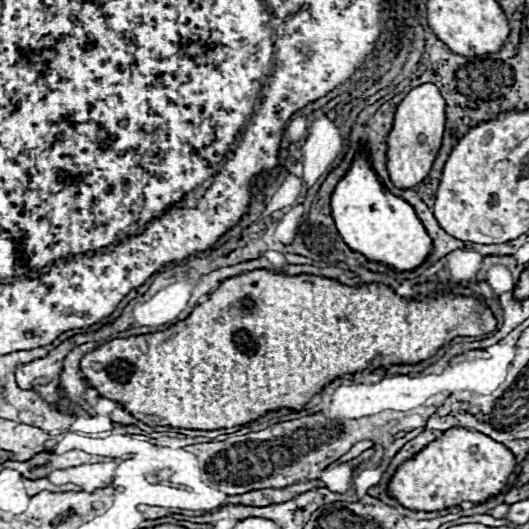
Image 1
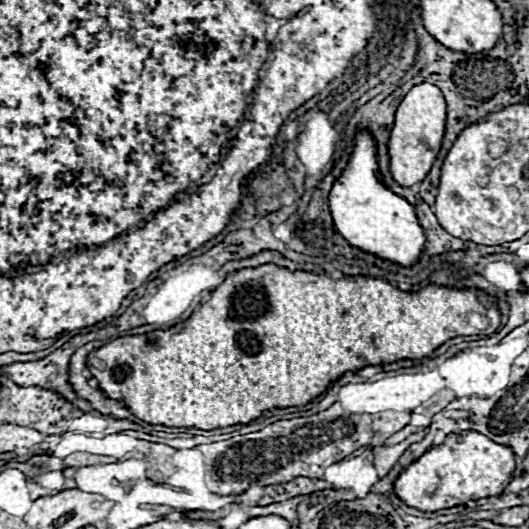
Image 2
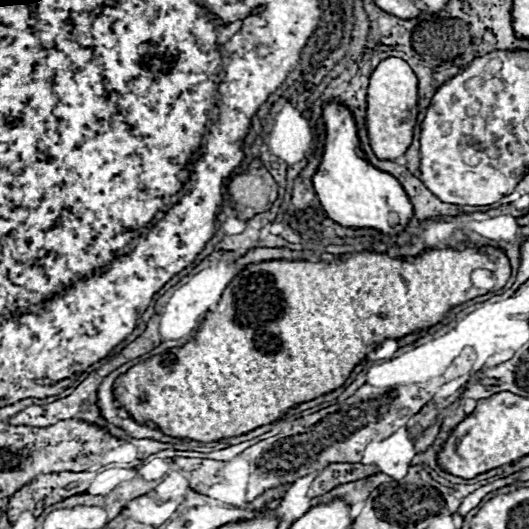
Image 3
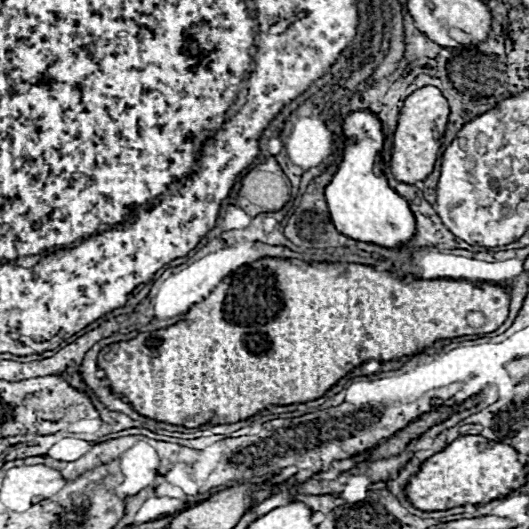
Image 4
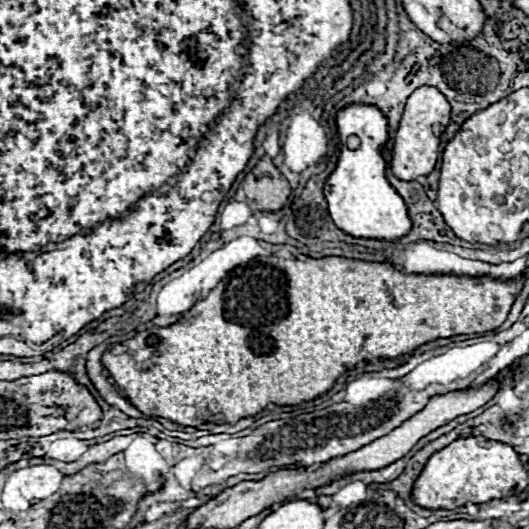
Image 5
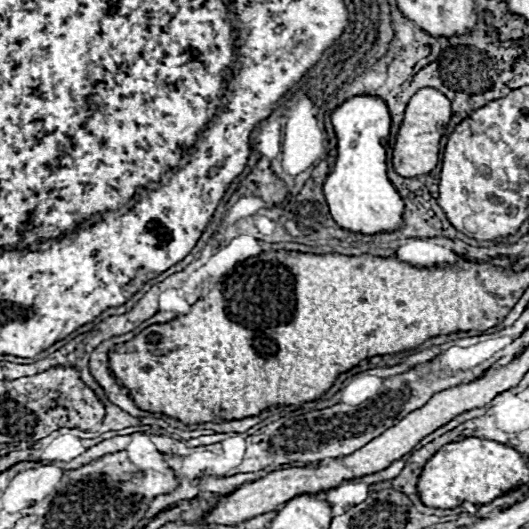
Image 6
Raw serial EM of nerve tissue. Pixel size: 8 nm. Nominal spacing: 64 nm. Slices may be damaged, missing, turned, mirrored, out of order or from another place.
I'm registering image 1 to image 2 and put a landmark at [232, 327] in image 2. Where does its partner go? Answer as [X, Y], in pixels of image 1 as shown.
[232, 327]

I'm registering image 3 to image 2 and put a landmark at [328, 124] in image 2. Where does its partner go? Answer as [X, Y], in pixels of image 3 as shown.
[301, 115]

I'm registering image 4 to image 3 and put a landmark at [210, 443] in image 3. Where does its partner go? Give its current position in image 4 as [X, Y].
[178, 430]

